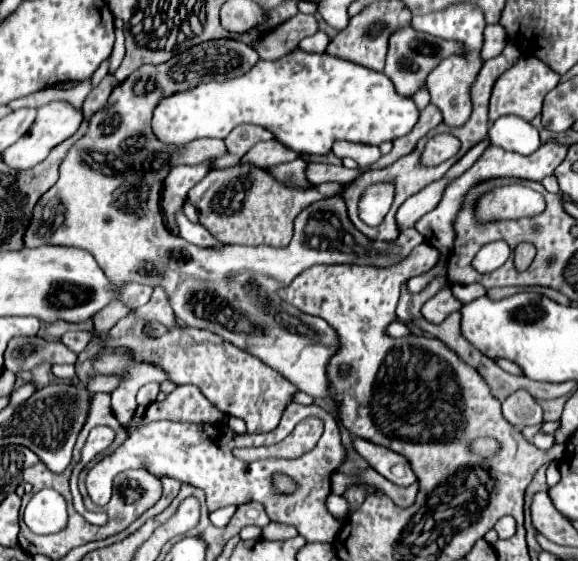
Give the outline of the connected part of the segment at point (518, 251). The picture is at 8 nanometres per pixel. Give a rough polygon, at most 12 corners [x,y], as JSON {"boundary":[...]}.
{"boundary":[[520,243],[514,249],[516,269],[532,263],[532,243]]}

